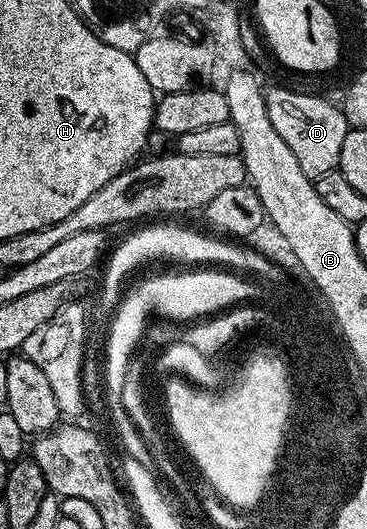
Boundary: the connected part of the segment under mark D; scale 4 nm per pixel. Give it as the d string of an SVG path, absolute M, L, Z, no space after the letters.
M271 88L266 92L265 102L275 131L279 131L279 135L283 135L283 143L295 151L295 159L299 159L299 167L303 167L305 173L316 175L337 168L339 151L343 151L343 139L351 128L340 104L332 105L313 93Z

